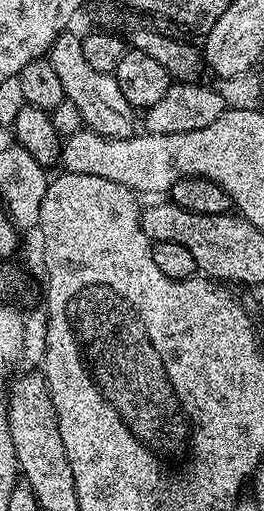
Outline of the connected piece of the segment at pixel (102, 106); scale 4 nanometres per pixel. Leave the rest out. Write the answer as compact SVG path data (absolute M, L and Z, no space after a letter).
M68 31L56 39L51 45L51 52L49 60L54 71L60 76L61 85L65 88L66 100L75 103L75 106L80 111L82 124L91 130L92 133L101 134L102 137L107 138L127 138L134 136L135 129L133 129L133 116L135 110L132 108L125 95L121 93L121 87L117 86L117 81L114 74L109 74L101 71L96 71L85 60L83 50L81 50L80 36L74 37L74 32Z

